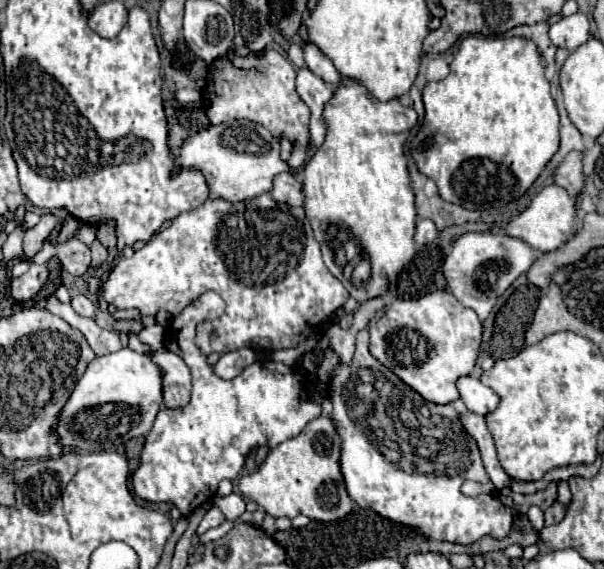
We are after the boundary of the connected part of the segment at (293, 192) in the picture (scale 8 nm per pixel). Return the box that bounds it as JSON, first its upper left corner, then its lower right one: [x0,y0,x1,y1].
[271,173,305,207]

